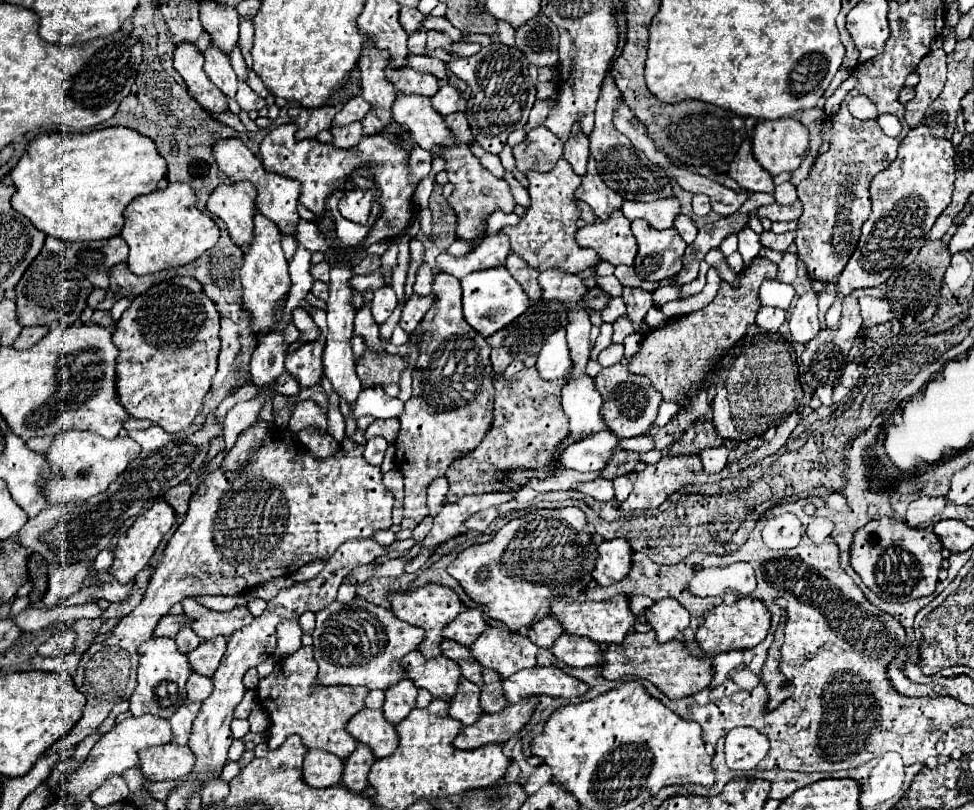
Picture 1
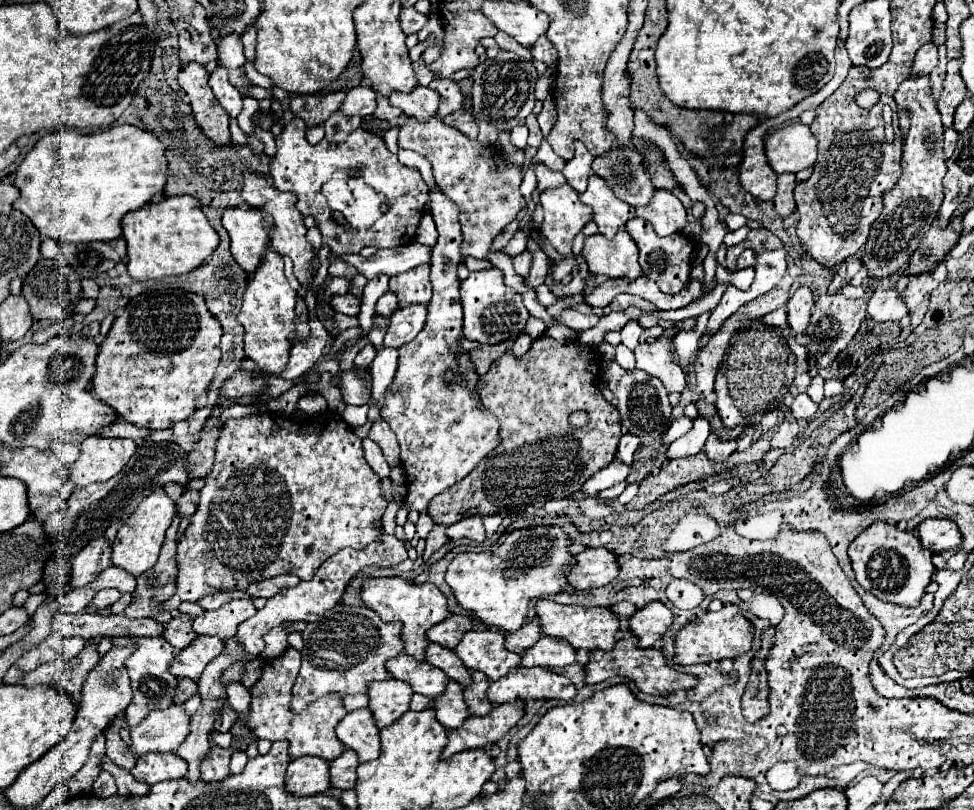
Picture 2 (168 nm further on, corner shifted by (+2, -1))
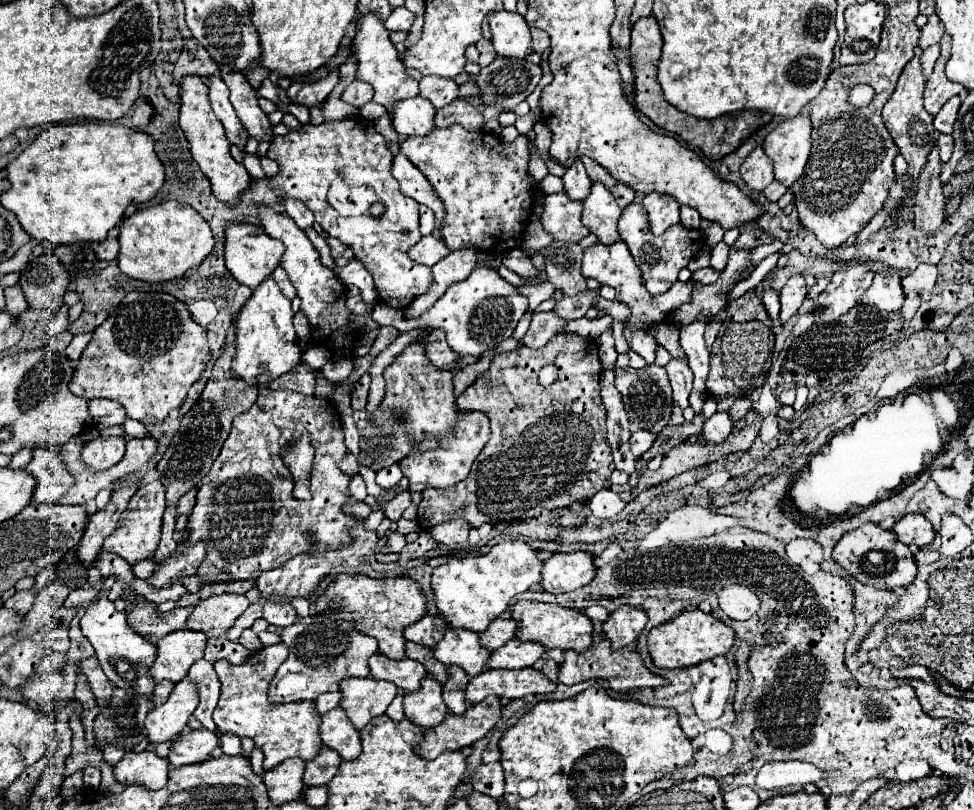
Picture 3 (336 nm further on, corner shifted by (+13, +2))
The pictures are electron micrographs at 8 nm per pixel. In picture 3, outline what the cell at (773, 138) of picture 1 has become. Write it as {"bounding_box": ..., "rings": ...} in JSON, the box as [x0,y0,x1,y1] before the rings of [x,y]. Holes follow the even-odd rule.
{"bounding_box":[762,115,812,187],"rings":[[[804,115],[782,121],[770,131],[762,143],[766,155],[774,161],[774,175],[784,187],[792,187],[802,177],[810,147],[812,147],[812,123]]]}

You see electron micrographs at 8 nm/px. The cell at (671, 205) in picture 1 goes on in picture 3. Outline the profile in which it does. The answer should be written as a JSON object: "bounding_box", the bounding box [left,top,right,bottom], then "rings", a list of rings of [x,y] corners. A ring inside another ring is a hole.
{"bounding_box":[642,193,680,235],"rings":[[[650,193],[644,197],[642,205],[650,217],[650,229],[654,235],[662,235],[670,225],[680,223],[680,203],[672,195]]]}

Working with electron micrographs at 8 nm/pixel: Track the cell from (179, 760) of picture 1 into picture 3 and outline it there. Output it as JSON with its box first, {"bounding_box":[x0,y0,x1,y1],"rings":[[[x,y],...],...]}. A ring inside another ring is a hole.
{"bounding_box":[114,751,168,791],"rings":[[[130,751],[114,767],[114,777],[122,785],[140,785],[156,791],[168,781],[168,759],[160,759],[152,751]]]}

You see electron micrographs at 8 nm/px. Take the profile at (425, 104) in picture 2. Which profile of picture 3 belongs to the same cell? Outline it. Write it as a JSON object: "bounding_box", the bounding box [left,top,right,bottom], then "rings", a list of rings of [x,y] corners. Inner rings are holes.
{"bounding_box":[394,97,436,137],"rings":[[[424,97],[404,99],[394,105],[394,129],[402,137],[428,135],[434,129],[436,109]]]}

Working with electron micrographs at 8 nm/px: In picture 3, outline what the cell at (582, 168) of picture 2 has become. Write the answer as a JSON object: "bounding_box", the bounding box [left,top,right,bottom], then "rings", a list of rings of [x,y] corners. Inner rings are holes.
{"bounding_box":[562,161,592,201],"rings":[[[576,161],[568,171],[566,175],[562,177],[564,181],[564,191],[568,193],[570,199],[574,201],[584,201],[586,195],[590,193],[590,187],[592,187],[592,181],[590,177],[586,175],[586,169],[582,167],[580,161]]]}

